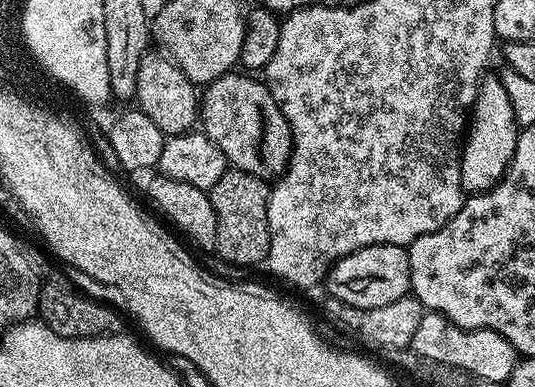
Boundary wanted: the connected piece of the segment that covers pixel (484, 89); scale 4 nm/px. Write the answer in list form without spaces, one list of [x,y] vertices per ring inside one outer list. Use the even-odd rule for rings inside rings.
[[[486,74],[477,89],[477,99],[471,108],[463,140],[461,185],[466,192],[490,191],[504,177],[517,148],[518,134],[519,124],[511,105],[511,97],[507,97],[507,89],[503,89],[496,74]]]

